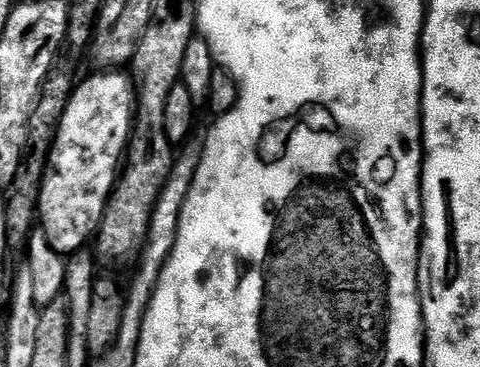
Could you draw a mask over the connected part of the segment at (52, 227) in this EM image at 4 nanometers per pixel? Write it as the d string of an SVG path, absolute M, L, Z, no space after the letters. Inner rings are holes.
M109 70L104 74L93 75L97 76L83 81L82 84L80 81L74 87L71 98L67 102L67 110L57 127L57 137L49 150L45 176L41 180L41 197L37 199L40 231L44 232L50 246L62 254L72 254L84 249L100 228L131 135L130 77L121 70Z

